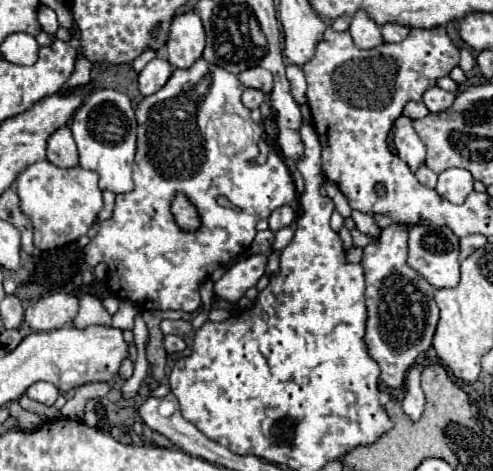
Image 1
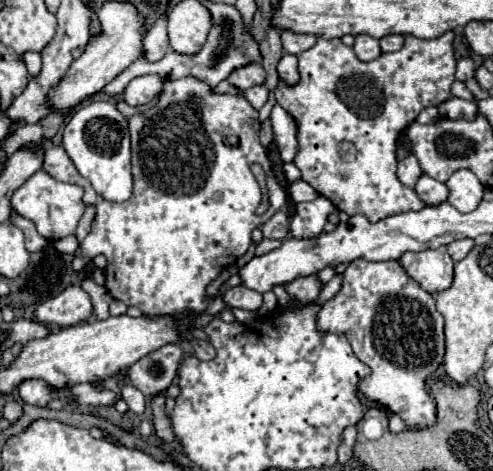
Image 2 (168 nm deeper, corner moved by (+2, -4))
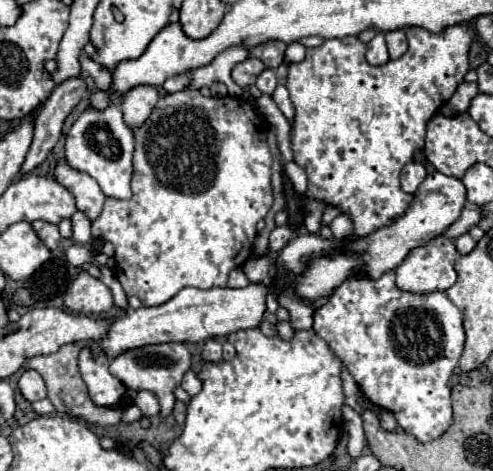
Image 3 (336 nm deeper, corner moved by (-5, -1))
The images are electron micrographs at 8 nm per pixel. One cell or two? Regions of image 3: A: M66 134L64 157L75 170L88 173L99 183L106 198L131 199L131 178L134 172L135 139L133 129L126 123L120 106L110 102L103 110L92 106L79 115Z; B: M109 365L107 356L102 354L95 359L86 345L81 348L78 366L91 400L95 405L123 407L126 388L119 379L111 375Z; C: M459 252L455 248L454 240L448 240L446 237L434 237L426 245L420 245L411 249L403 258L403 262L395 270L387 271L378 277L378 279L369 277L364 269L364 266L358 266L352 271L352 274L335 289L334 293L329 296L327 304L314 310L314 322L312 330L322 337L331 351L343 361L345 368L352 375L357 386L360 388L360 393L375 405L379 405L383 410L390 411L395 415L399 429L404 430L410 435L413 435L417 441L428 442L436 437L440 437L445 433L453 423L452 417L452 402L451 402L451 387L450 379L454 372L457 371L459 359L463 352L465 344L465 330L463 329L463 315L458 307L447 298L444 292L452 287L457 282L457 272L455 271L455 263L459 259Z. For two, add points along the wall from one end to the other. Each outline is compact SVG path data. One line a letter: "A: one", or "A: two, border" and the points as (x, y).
A: one
B: one
C: two, border (394, 270), (395, 283), (403, 290), (410, 292), (440, 290), (443, 292)

